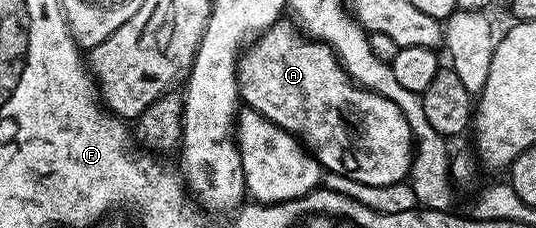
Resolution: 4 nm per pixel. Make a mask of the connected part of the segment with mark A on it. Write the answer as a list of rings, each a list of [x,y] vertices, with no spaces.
[[[278,21],[268,27],[250,47],[241,52],[241,58],[237,60],[237,84],[242,104],[297,136],[304,143],[305,150],[317,156],[325,171],[363,181],[363,185],[386,187],[406,182],[413,164],[415,140],[399,105],[353,82],[325,43],[303,37],[292,22],[285,22]]]

